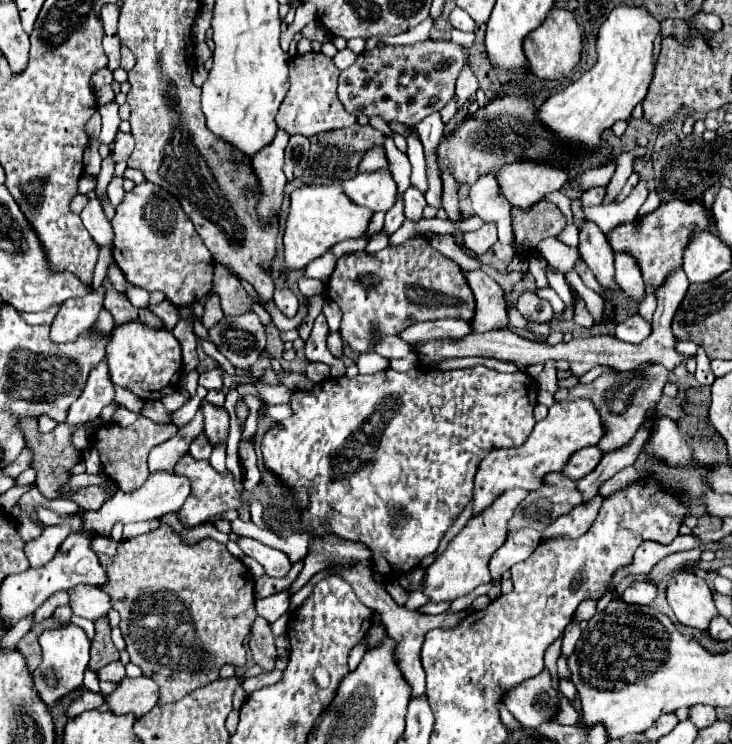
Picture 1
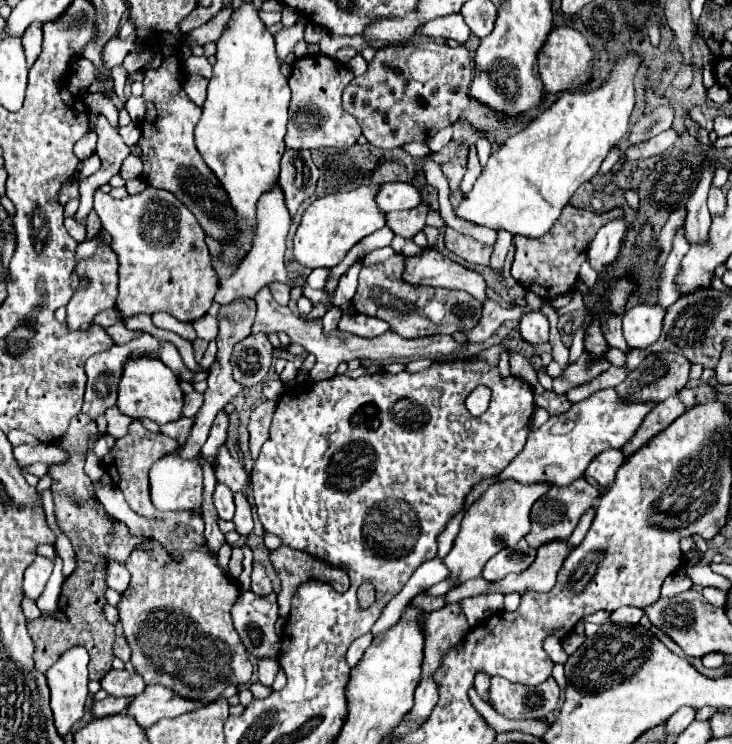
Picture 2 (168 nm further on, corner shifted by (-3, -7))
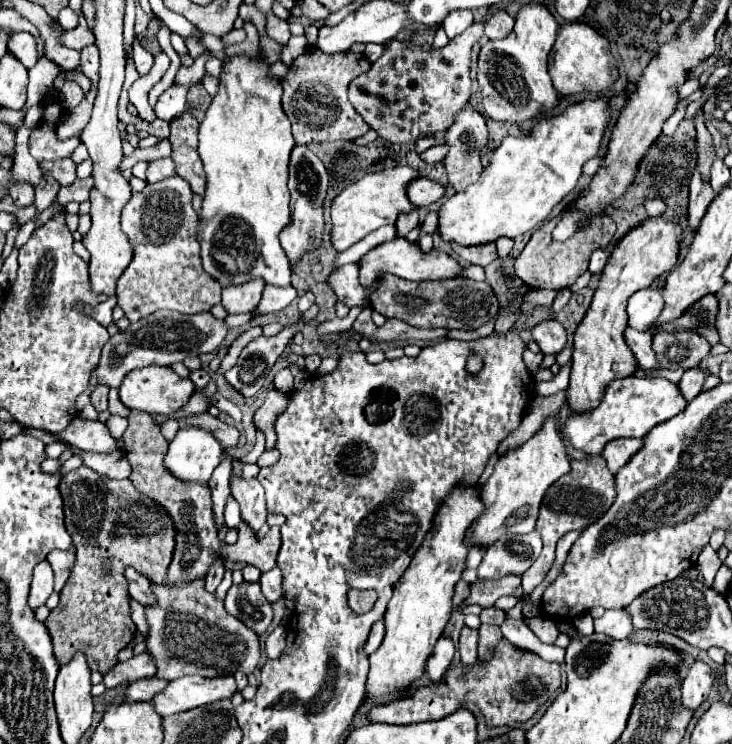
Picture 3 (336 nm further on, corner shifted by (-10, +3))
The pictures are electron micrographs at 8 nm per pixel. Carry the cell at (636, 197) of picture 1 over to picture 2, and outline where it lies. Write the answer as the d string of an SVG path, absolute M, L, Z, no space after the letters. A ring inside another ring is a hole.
M620 216L616 220L612 220L612 222L606 222L598 230L592 244L588 246L588 258L590 258L590 264L592 264L592 268L596 272L604 264L616 260L616 256L620 252L620 246L622 246L622 242L626 238L626 230L628 230L626 216Z

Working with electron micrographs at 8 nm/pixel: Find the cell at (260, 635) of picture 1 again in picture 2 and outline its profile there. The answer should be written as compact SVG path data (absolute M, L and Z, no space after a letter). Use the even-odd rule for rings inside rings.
M252 590L242 592L232 608L234 628L242 644L254 658L276 658L280 654L280 636L274 630L278 620L278 594L258 596Z

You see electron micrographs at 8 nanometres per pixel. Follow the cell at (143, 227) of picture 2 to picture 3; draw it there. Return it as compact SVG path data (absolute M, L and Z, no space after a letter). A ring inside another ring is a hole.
M173 176L157 184L147 184L145 190L133 194L123 208L121 226L133 246L133 260L117 280L117 300L131 322L145 318L159 308L181 314L199 314L221 302L219 282L201 268L197 242L199 218L191 206L191 198L193 192L187 180Z

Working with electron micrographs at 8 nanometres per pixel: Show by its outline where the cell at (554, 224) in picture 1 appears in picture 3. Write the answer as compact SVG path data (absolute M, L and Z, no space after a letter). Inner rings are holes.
M603 214L593 218L589 224L585 224L575 236L571 236L565 242L553 242L551 240L551 230L555 228L557 220L561 220L561 216L545 222L527 242L527 246L523 248L523 252L519 254L519 258L515 260L515 274L519 280L523 280L525 286L533 288L533 290L541 290L541 288L553 288L553 290L563 290L569 288L581 274L587 272L589 266L589 258L591 252L595 248L607 248L613 240L615 234L615 222L611 216Z

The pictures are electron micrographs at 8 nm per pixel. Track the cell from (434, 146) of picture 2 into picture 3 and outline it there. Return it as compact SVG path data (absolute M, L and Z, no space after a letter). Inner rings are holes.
M447 144L437 145L425 150L420 156L425 162L434 163L441 161L448 149Z

